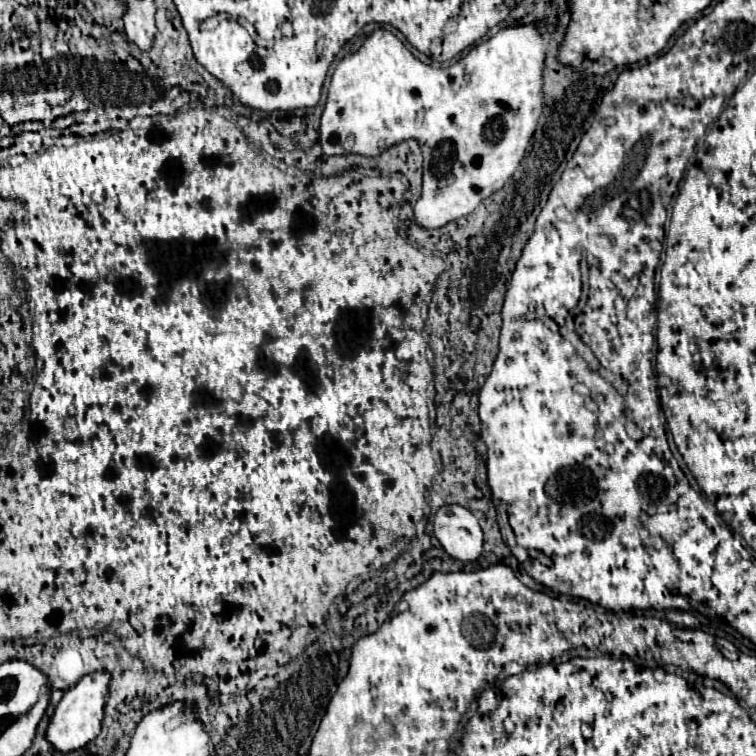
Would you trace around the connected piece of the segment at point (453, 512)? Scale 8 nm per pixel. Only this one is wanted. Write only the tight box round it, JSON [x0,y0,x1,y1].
[433,506,483,563]

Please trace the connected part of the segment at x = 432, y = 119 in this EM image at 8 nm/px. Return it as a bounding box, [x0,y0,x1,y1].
[321,26,547,230]

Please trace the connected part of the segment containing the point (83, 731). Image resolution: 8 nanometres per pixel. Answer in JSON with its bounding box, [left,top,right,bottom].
[45,672,111,754]

